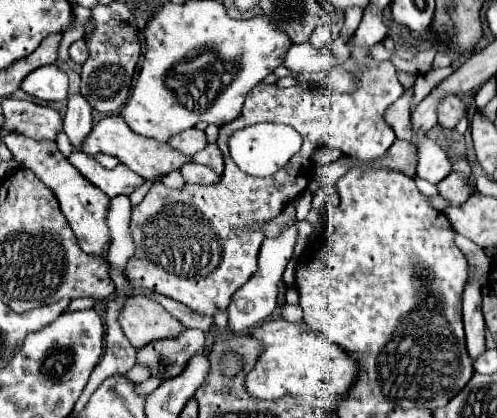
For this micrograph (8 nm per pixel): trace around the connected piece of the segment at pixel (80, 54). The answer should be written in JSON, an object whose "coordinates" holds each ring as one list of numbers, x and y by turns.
{"coordinates":[[75,41,71,43,69,47,69,57,77,63,83,63,87,59,87,47,85,47,85,41]]}

